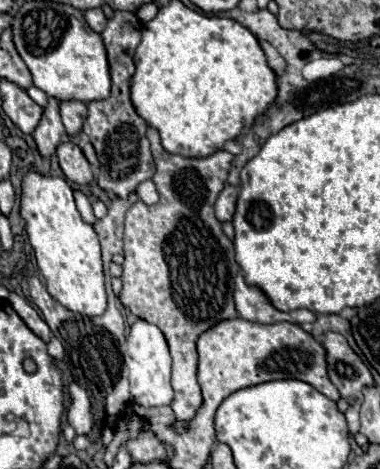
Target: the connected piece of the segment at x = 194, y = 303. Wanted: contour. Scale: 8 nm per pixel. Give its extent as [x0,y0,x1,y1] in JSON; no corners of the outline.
[120,127,240,431]

